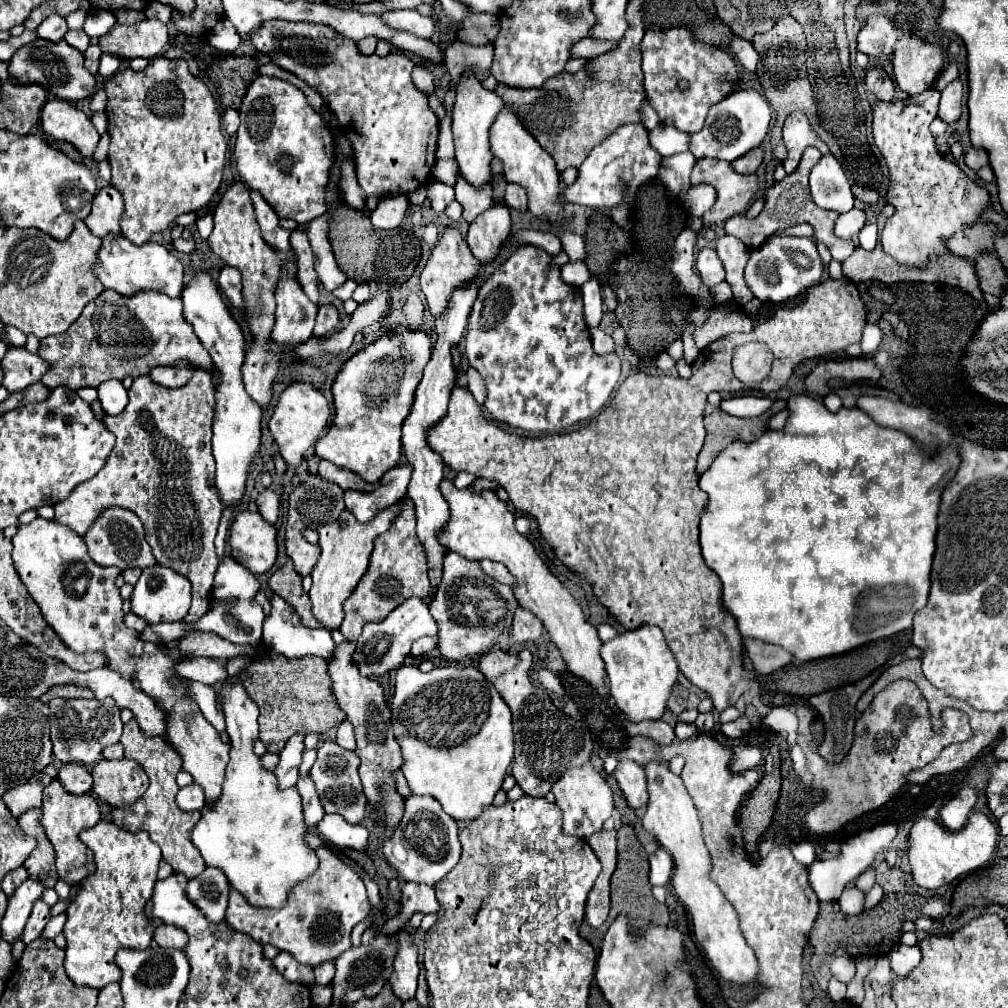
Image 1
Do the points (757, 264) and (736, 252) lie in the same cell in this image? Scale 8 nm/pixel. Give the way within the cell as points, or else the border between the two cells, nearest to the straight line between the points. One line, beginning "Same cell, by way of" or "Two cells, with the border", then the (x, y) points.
Two cells, with the border (750, 249), (749, 260), (747, 260), (747, 265), (744, 269), (744, 277), (747, 286), (749, 286), (749, 288), (753, 291), (754, 298)

